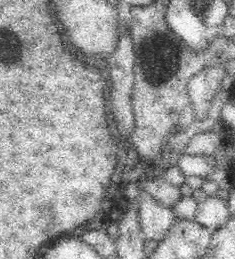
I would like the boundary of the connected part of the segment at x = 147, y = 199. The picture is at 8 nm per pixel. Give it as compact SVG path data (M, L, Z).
M144 190L140 192L140 196L137 198L141 202L139 222L144 239L161 242L176 222L174 212L157 204Z

